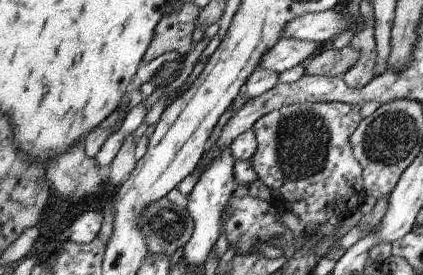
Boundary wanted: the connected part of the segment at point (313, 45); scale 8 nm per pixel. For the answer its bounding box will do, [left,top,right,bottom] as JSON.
[259,38,323,73]

